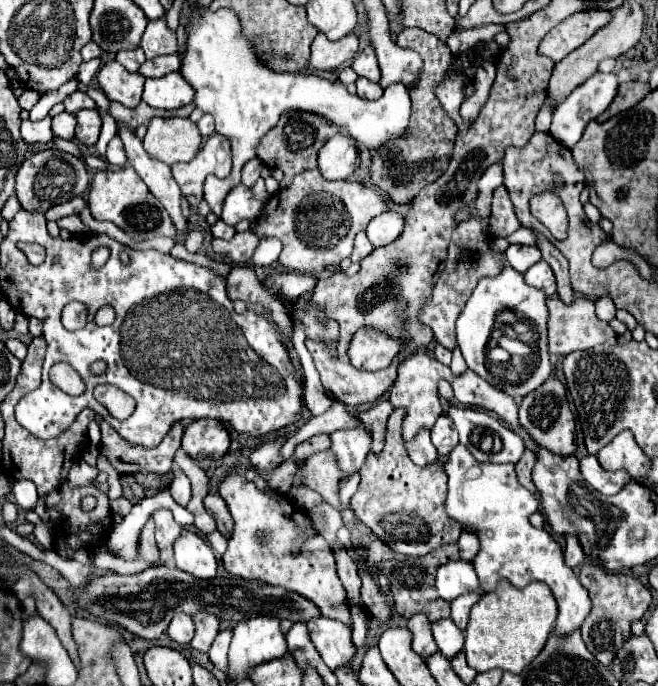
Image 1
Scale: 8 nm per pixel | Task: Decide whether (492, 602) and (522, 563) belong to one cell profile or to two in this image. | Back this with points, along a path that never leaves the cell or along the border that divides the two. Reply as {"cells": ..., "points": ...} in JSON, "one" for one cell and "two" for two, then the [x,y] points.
{"cells":"two","points":[[483,593],[493,592],[501,579],[509,580],[516,588],[523,588],[533,581],[546,583],[558,605],[558,617],[555,621],[554,630]]}

